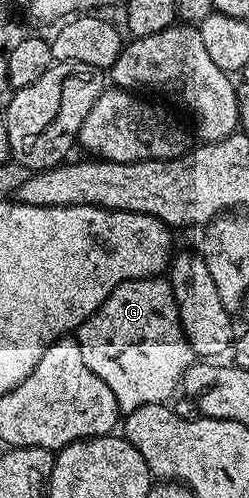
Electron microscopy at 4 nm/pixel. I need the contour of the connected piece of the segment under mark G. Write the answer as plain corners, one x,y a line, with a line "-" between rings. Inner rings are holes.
162,276
118,285
99,310
79,326
77,340
89,371
97,379
105,379
123,415
142,405
170,402
185,371
196,360
195,352
183,337
170,280

